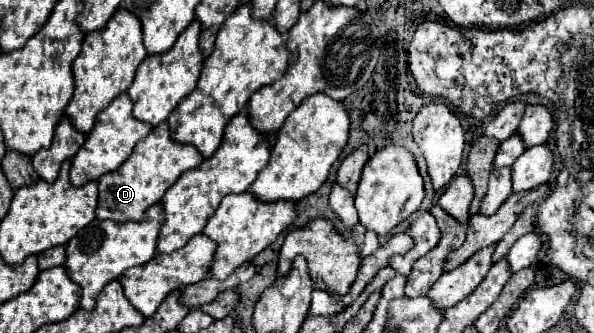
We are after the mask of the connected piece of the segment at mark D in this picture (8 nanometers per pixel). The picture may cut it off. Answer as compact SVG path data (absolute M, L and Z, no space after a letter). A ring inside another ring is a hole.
M163 122L161 126L155 126L145 140L137 142L133 154L127 158L125 164L121 164L115 172L109 172L99 178L99 206L97 206L97 220L113 220L113 222L137 222L143 218L145 210L159 202L159 198L165 194L177 178L197 168L203 162L201 154L195 146L173 142L169 136L169 126Z

